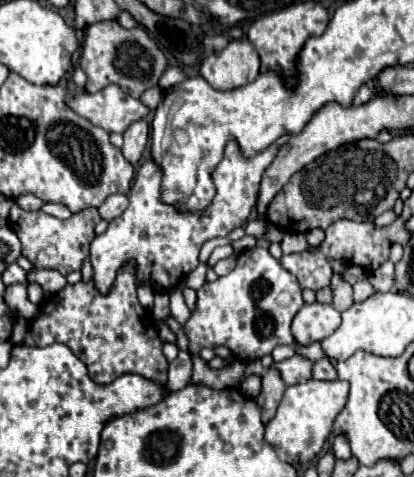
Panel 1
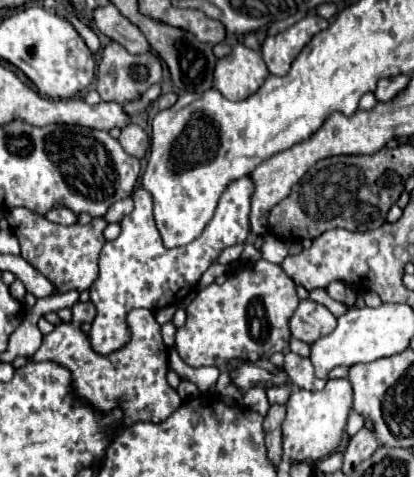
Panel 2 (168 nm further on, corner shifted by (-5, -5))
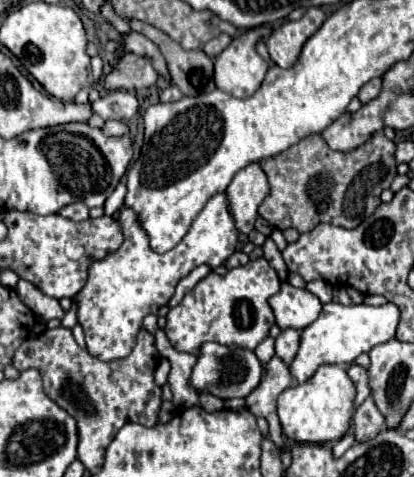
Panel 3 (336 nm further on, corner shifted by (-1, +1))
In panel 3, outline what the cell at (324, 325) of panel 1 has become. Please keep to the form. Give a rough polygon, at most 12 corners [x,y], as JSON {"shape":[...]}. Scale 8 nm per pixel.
{"shape":[[281,282],[269,298],[279,328],[305,328],[321,302],[305,288]]}

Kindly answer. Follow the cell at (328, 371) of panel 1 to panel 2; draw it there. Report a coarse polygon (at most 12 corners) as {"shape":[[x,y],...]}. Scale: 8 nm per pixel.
{"shape":[[285,354],[283,368],[305,390],[323,390],[327,380],[315,376],[309,358]]}

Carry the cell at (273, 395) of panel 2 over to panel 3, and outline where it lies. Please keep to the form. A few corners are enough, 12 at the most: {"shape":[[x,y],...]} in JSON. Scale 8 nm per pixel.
{"shape":[[273,356],[265,378],[247,396],[253,416],[269,422],[271,440],[283,448],[277,396],[291,386],[287,364]]}

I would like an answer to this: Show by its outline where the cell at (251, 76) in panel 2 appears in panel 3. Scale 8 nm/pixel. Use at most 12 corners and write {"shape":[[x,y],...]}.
{"shape":[[249,29],[215,58],[215,84],[235,98],[261,86],[267,62],[255,46],[270,33]]}

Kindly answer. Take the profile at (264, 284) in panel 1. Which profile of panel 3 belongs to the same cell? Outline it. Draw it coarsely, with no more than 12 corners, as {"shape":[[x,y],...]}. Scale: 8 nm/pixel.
{"shape":[[265,258],[209,272],[167,312],[177,352],[255,350],[281,280]]}

